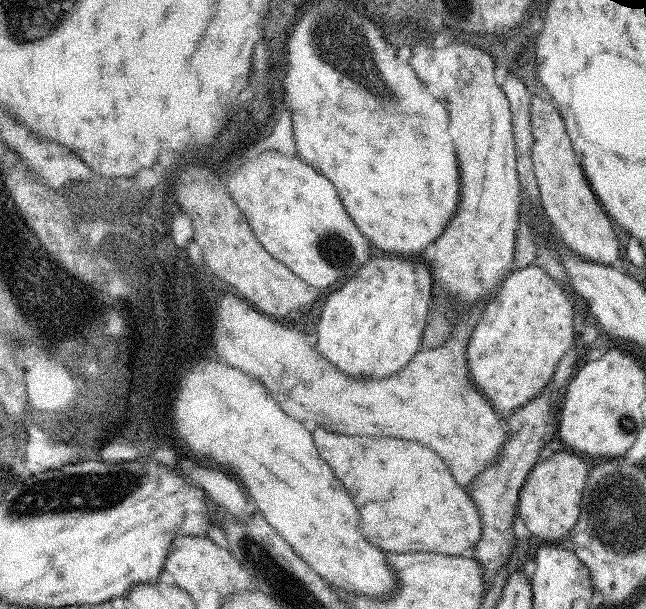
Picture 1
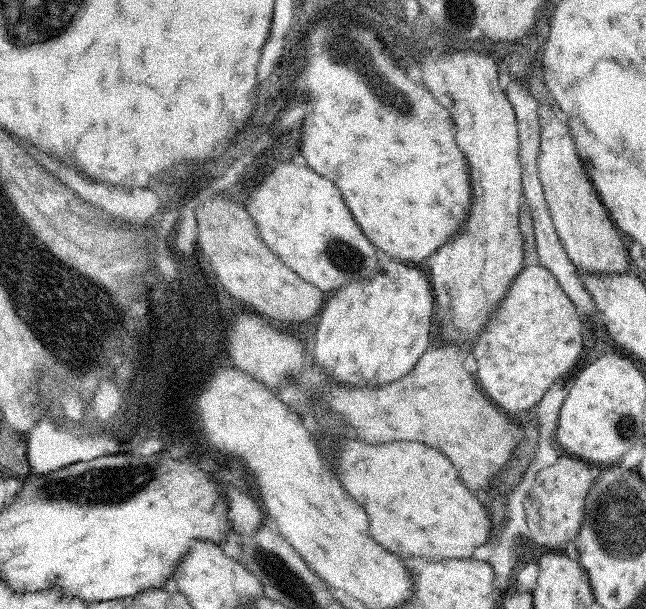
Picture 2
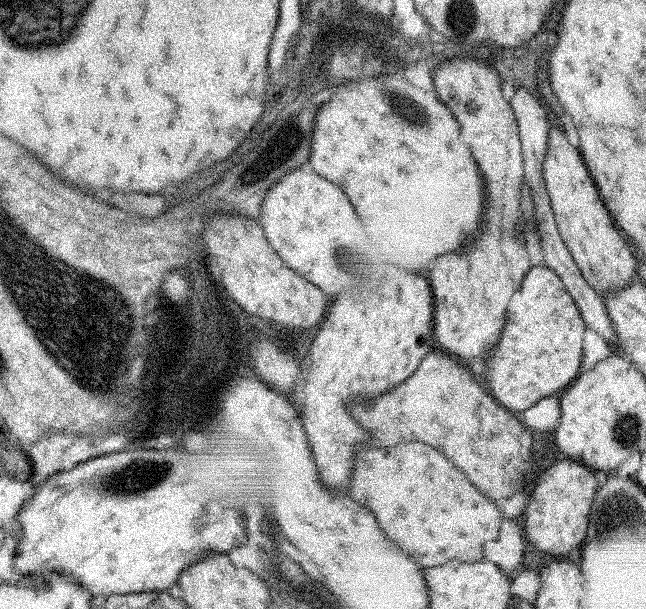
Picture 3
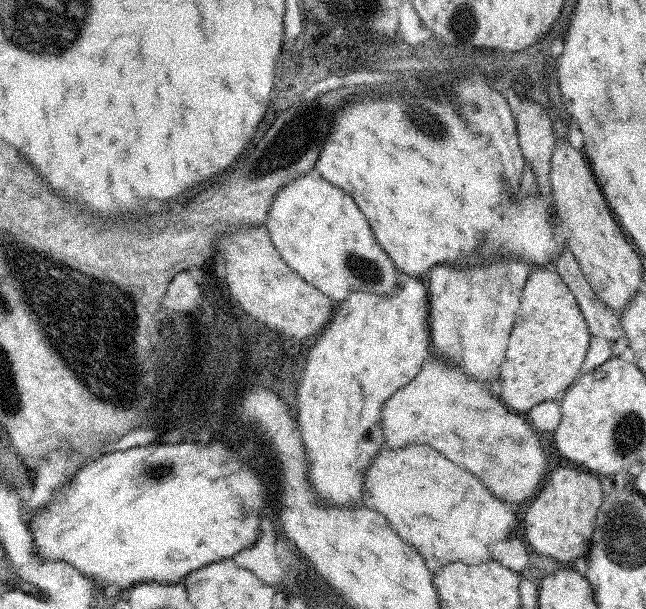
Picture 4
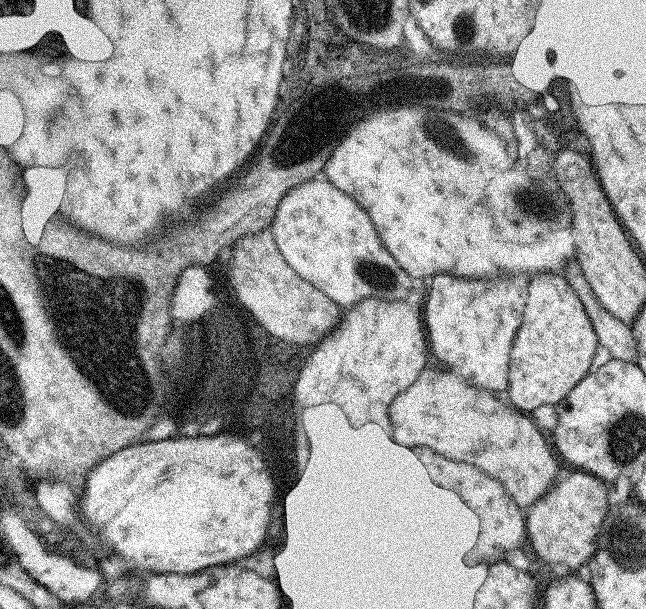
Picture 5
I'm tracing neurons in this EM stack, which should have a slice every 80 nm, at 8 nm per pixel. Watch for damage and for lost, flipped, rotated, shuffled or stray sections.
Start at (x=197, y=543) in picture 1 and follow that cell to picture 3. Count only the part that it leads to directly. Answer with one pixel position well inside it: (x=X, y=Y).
(x=229, y=600)

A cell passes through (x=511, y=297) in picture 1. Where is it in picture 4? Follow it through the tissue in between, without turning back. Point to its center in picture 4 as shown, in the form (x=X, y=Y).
(x=550, y=343)

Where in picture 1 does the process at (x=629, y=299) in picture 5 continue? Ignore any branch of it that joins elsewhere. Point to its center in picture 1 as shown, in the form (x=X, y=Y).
(x=584, y=227)

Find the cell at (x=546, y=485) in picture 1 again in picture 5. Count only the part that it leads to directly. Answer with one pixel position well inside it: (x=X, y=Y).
(x=565, y=528)

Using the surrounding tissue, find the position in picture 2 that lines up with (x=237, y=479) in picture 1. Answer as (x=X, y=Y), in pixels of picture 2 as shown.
(x=237, y=479)

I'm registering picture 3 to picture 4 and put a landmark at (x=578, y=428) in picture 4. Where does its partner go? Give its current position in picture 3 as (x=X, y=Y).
(x=578, y=428)

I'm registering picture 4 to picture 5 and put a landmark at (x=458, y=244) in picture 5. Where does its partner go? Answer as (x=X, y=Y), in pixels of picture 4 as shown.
(x=458, y=244)

